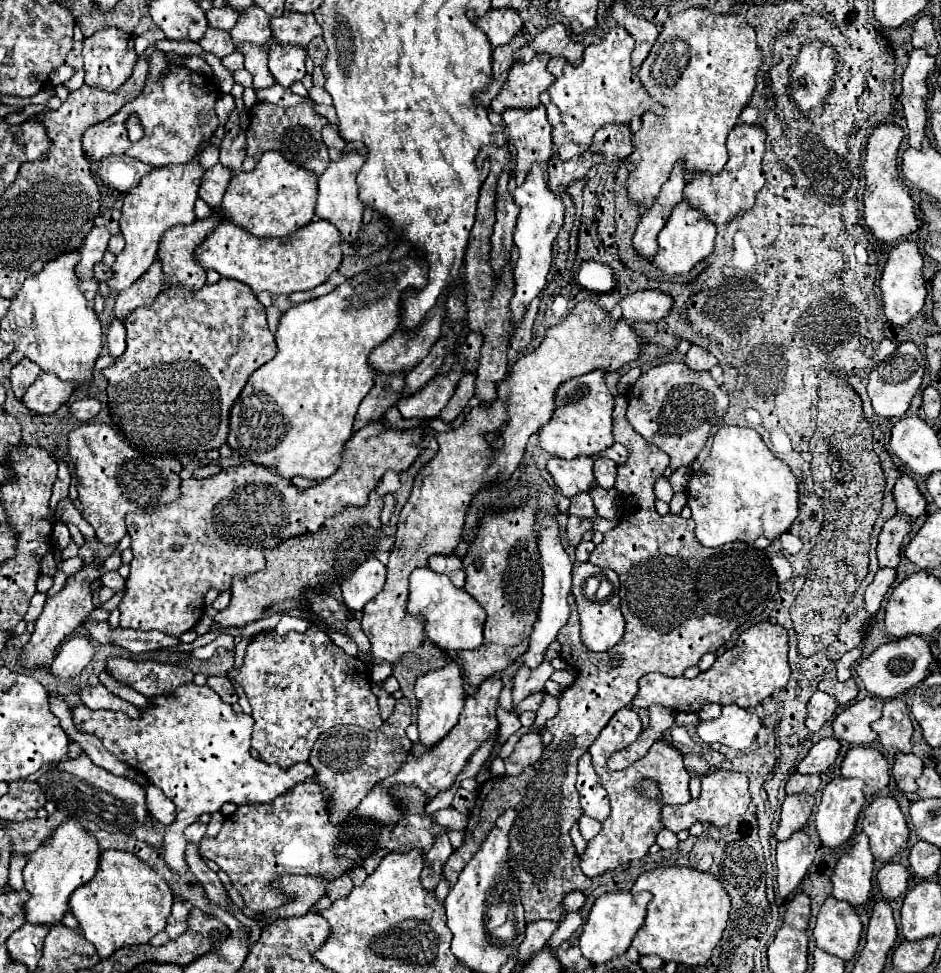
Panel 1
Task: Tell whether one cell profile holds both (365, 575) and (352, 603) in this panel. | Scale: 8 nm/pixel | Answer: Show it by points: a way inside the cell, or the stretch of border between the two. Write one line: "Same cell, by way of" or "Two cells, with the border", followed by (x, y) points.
Same cell, by way of (356, 600)

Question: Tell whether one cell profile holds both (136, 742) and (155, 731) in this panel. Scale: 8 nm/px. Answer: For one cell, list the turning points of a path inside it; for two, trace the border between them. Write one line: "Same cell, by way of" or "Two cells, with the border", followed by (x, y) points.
Same cell, by way of (137, 743), (150, 737)

